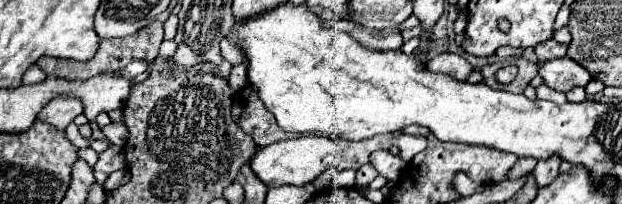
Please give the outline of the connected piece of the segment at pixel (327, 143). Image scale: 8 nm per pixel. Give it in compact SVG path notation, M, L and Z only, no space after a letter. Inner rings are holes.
M301 136L301 138L283 140L283 142L275 142L271 146L259 148L251 160L251 168L259 176L259 180L269 188L271 186L285 186L285 184L305 186L305 184L311 184L325 168L339 166L339 162L341 162L341 150L331 138L327 138L327 136Z

